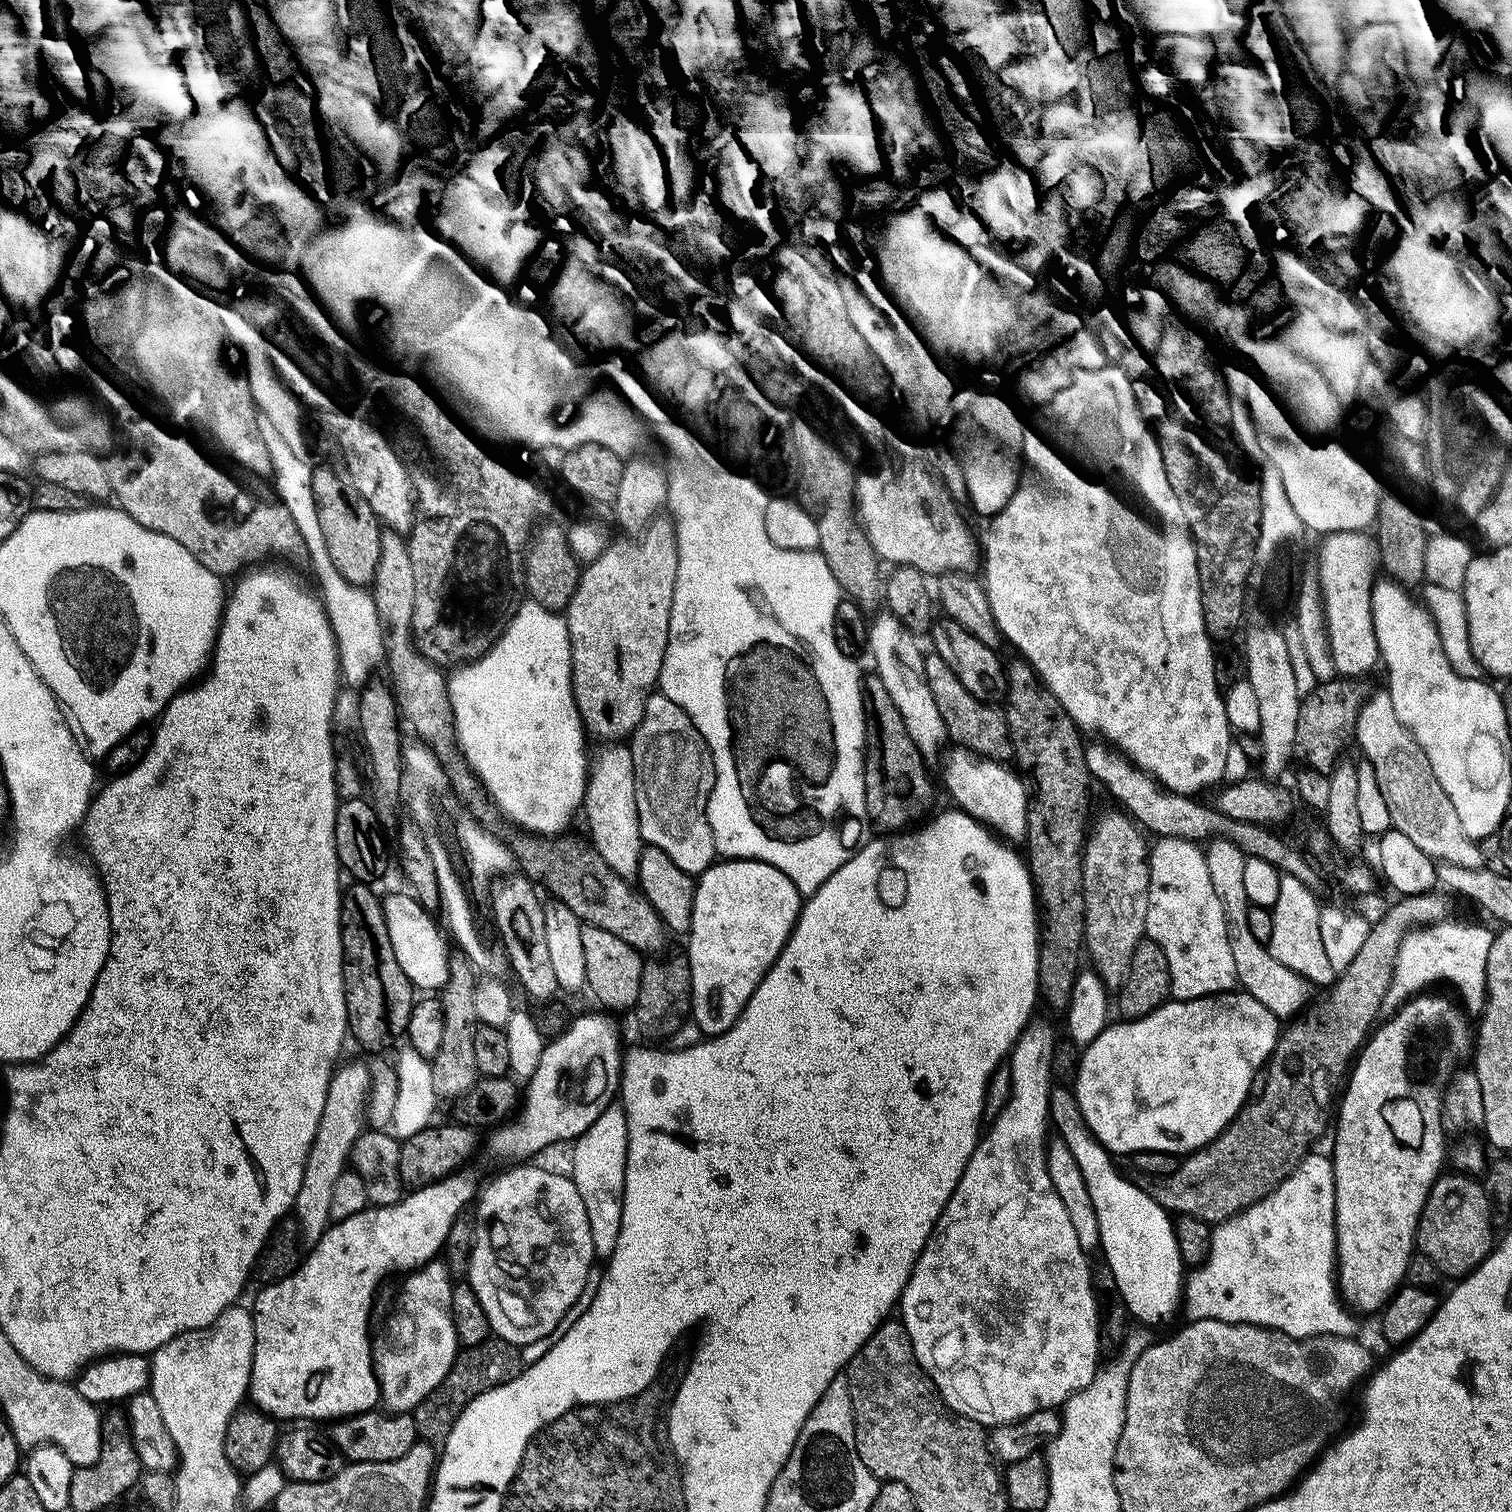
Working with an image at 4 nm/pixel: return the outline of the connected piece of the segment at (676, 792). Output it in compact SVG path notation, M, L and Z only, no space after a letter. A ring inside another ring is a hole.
M658 690L644 707L644 720L630 751L638 766L638 814L649 845L670 854L674 862L694 873L711 869L714 853L706 822L706 802L716 767L710 746L690 714L678 706L673 696Z

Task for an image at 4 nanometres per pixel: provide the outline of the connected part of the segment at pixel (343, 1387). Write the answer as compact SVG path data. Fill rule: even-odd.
M466 1172L452 1174L444 1180L434 1178L426 1182L426 1186L411 1189L404 1197L401 1195L391 1202L384 1202L388 1204L373 1212L365 1211L350 1222L331 1229L317 1244L311 1245L309 1252L312 1253L301 1259L294 1274L263 1285L256 1301L250 1304L256 1335L248 1383L251 1403L280 1422L335 1422L346 1416L357 1416L359 1412L373 1411L380 1400L380 1384L372 1363L374 1344L371 1339L368 1341L368 1315L372 1312L376 1287L391 1272L407 1274L437 1259L455 1233L452 1231L460 1215L471 1204L473 1207L488 1182L484 1174Z

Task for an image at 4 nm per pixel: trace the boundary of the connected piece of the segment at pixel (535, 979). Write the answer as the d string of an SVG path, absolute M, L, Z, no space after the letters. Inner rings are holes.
M509 872L493 878L488 889L498 932L520 973L520 988L536 1000L548 999L558 990L560 972L550 954L543 901L538 898L535 883L521 872Z

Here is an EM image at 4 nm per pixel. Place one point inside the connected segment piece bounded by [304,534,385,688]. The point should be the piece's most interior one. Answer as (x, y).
(350, 609)

